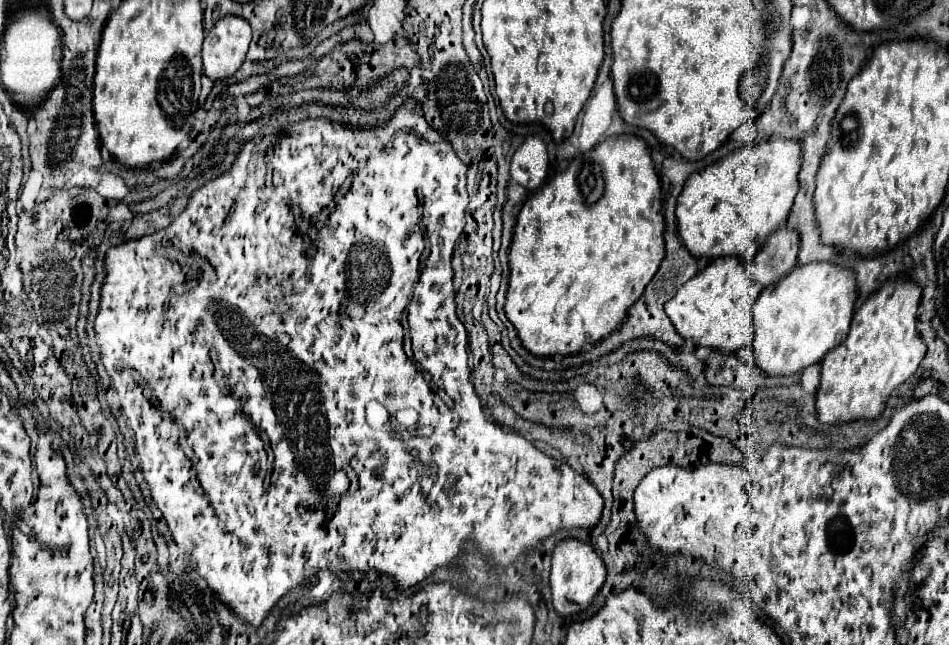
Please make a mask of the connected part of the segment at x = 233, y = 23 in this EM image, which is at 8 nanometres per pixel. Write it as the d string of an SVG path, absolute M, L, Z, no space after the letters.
M240 16L220 18L202 46L204 74L210 80L232 76L244 62L246 50L252 40L250 24Z

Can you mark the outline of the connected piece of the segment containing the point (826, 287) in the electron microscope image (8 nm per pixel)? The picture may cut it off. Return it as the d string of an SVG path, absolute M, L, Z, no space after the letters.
M832 262L796 266L774 286L766 286L754 304L756 364L770 376L798 374L844 342L858 298L856 274Z

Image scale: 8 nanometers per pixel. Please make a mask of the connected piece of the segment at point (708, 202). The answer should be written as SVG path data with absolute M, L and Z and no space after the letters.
M772 136L694 172L686 180L676 206L678 234L684 246L694 256L740 256L750 260L766 236L786 222L798 192L800 166L800 142Z

